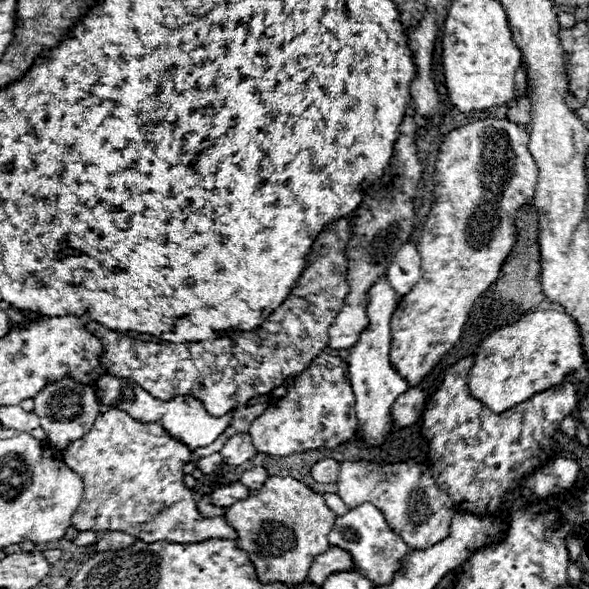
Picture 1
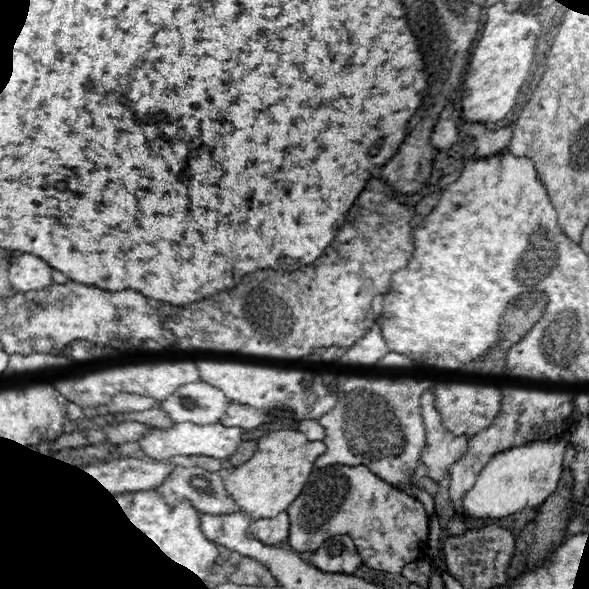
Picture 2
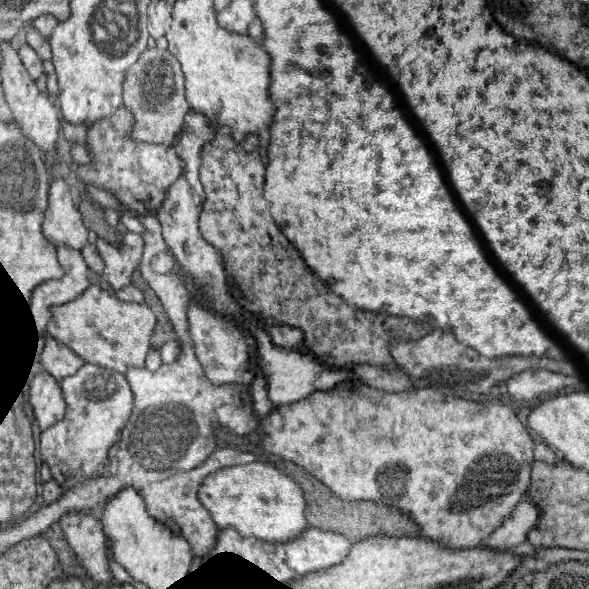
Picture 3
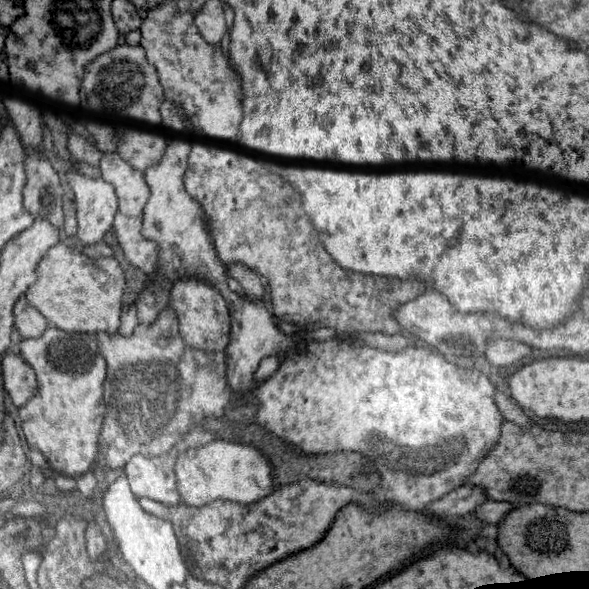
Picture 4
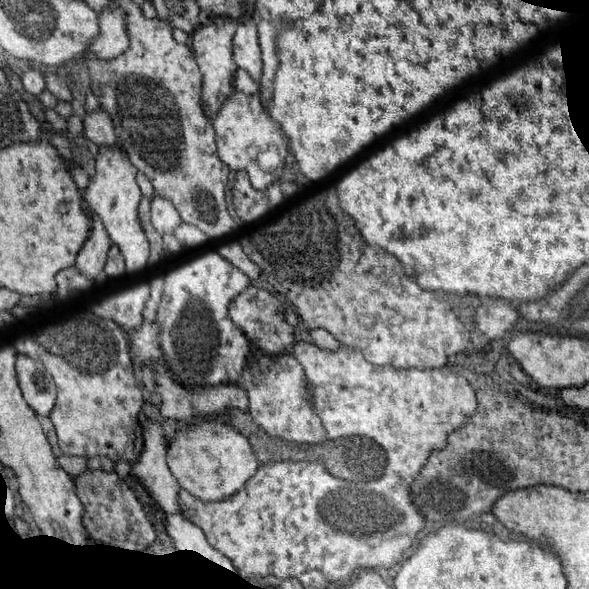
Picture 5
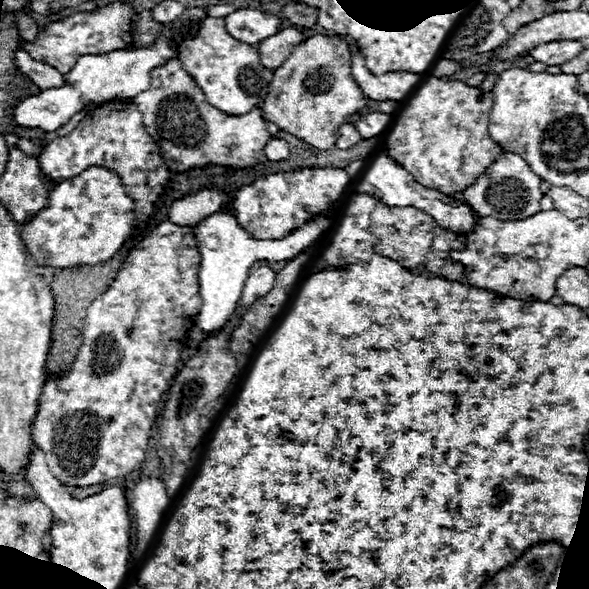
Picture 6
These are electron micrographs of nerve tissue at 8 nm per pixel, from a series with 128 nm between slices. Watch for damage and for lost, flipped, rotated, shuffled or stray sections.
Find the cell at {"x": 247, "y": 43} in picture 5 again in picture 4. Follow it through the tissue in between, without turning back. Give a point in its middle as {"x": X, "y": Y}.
{"x": 212, "y": 25}

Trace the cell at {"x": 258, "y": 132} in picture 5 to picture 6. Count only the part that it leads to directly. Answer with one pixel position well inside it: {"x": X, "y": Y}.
{"x": 521, "y": 259}

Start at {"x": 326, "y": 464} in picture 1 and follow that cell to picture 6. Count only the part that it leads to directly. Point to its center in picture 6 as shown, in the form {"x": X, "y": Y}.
{"x": 276, "y": 149}

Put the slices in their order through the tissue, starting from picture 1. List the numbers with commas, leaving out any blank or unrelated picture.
1, 6, 3, 4, 2, 5

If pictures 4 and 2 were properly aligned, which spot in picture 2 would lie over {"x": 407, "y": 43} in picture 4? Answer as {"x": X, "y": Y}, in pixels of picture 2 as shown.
{"x": 129, "y": 85}

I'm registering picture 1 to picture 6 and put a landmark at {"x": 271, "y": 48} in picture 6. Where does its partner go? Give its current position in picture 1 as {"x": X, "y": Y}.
{"x": 330, "y": 570}

